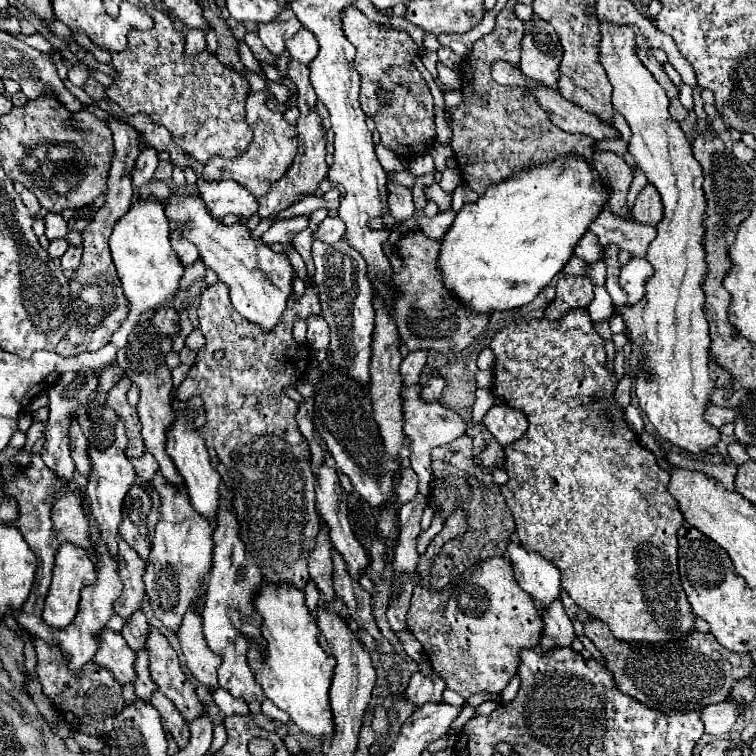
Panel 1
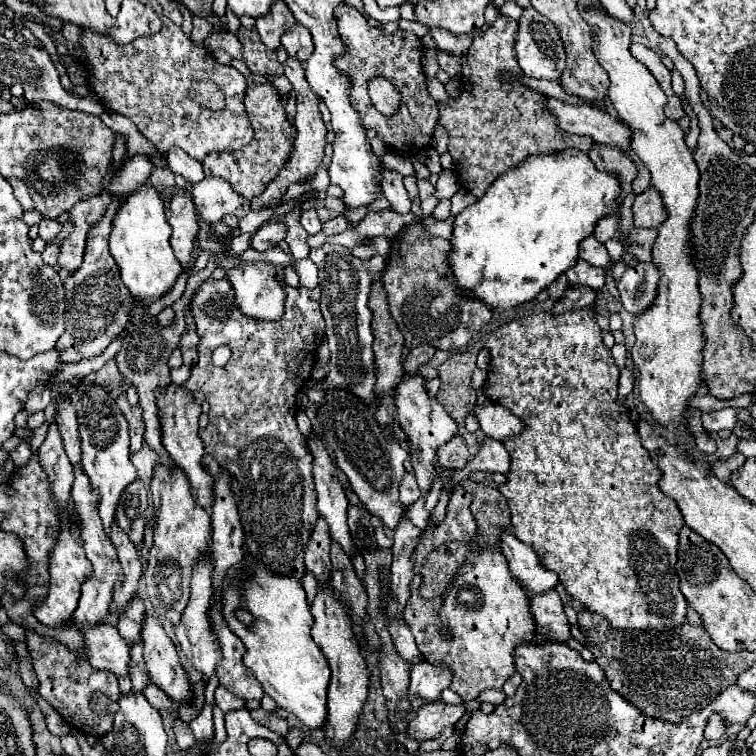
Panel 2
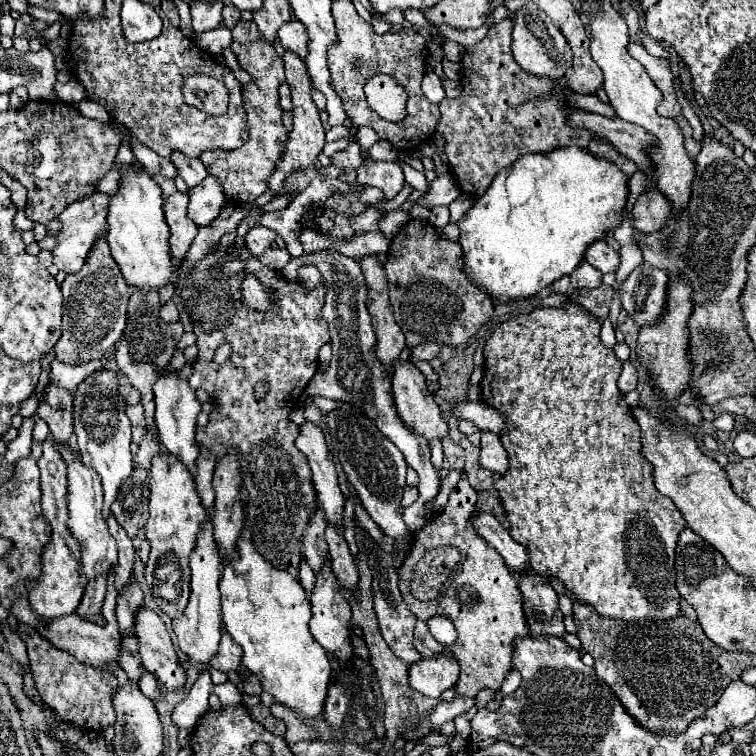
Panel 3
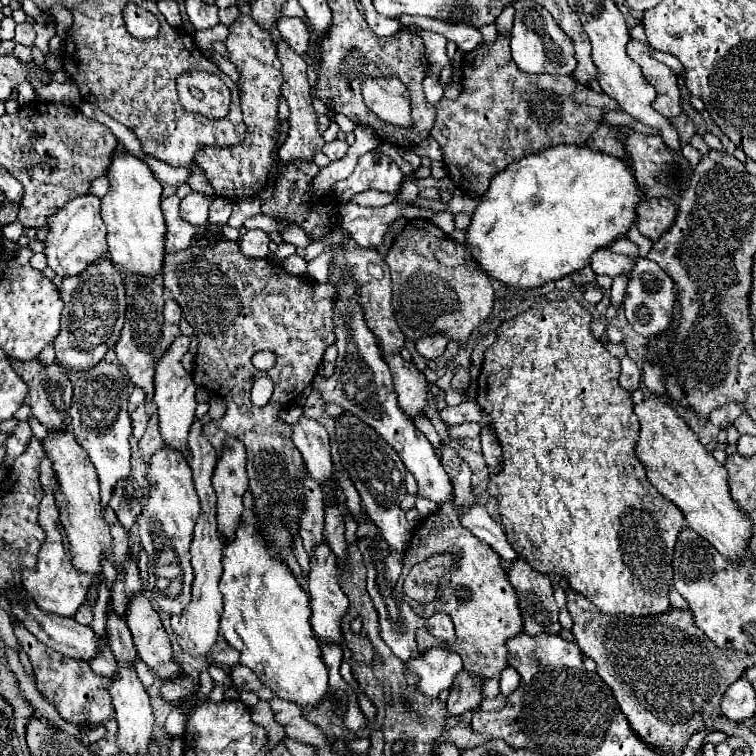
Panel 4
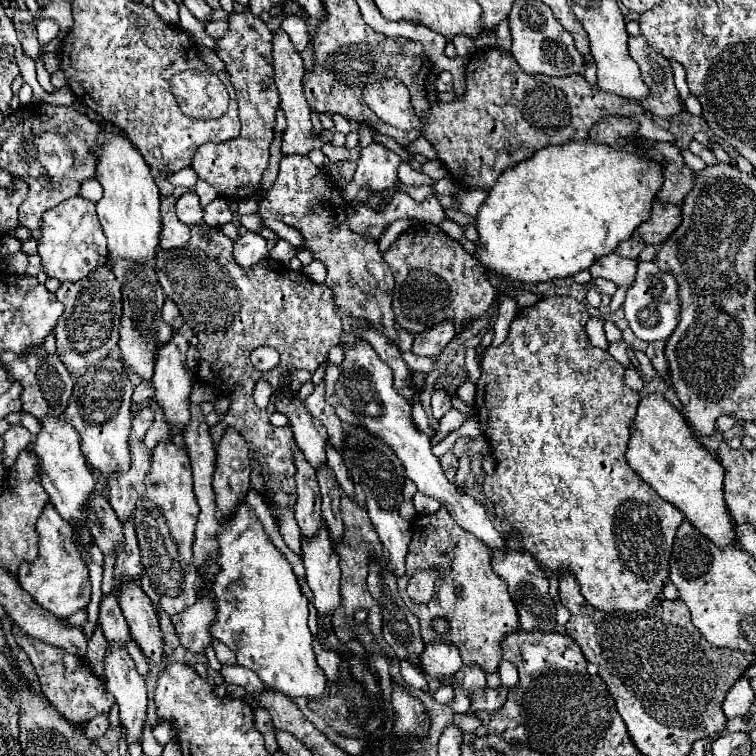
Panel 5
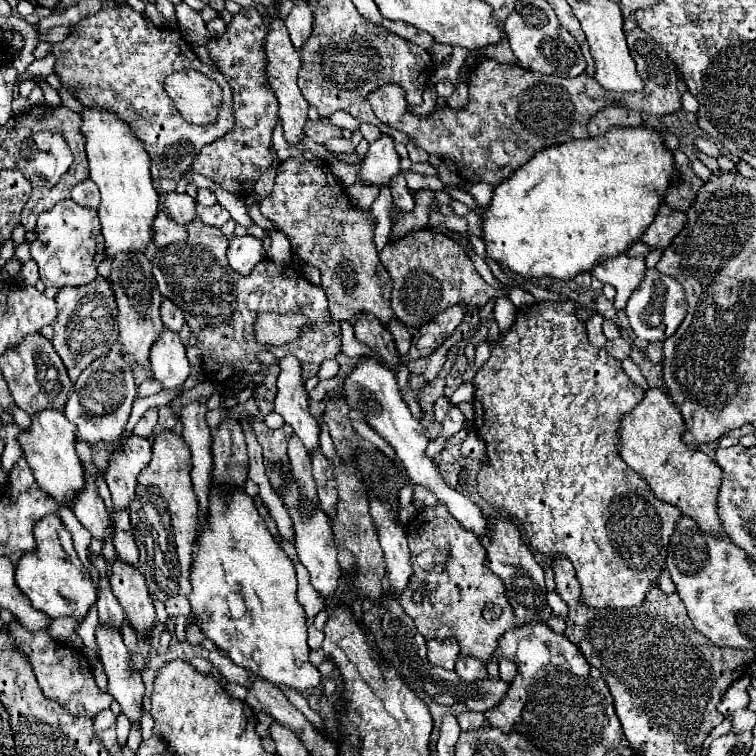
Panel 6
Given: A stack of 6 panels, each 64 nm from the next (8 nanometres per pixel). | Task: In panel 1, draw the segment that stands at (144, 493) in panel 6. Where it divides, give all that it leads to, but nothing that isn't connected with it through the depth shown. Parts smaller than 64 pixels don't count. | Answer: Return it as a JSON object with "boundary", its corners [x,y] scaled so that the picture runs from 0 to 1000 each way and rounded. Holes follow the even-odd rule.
{"boundary":[[[206,624],[206,630],[201,632],[201,646],[212,656],[212,688],[206,693],[204,709],[198,712],[201,728],[190,757],[190,772],[204,815],[222,833],[233,836],[246,807],[272,783],[272,762],[280,743],[283,698],[278,698],[275,688],[270,688],[270,683],[254,672],[243,643],[233,646],[230,640],[220,638],[212,624]]]}

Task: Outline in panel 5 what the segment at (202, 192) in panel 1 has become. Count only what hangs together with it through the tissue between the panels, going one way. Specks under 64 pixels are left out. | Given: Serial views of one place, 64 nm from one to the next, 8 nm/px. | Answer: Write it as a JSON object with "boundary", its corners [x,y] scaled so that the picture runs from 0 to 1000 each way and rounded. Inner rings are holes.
{"boundary":[[[246,254],[233,265],[233,286],[249,299],[259,299],[267,294],[267,272],[257,254]]]}

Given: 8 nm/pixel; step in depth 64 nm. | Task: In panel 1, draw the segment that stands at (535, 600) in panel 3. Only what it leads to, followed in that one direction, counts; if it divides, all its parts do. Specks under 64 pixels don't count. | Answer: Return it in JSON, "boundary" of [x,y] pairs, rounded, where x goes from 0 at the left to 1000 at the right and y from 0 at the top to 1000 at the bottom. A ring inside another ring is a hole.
{"boundary":[[[733,794],[717,807],[717,841],[714,841],[714,857],[728,860],[733,854],[754,854],[759,841],[757,823],[751,812],[746,810],[746,802],[741,794]]]}

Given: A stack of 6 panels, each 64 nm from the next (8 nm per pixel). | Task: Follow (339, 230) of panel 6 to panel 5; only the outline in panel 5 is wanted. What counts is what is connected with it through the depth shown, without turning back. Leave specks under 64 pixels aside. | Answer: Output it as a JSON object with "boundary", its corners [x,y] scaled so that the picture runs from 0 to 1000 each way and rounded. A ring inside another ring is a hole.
{"boundary":[[[376,206],[362,246],[344,267],[347,288],[365,288],[399,310],[413,341],[431,352],[431,378],[442,386],[442,402],[455,418],[484,423],[508,444],[524,447],[526,431],[519,413],[519,360],[505,344],[495,315],[471,310],[460,299],[460,270],[447,257],[447,246],[431,238],[431,225],[405,214],[405,206]]]}

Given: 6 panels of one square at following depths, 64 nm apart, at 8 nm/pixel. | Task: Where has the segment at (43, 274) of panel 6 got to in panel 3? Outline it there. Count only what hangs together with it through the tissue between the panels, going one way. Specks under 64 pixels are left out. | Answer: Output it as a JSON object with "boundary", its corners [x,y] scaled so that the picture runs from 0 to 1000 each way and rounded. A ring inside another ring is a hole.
{"boundary":[[[124,254],[116,262],[106,262],[103,267],[95,267],[87,275],[87,280],[82,280],[77,286],[77,291],[82,294],[82,302],[77,307],[77,320],[69,328],[69,344],[77,357],[82,357],[87,362],[98,362],[111,352],[130,312],[140,307],[140,265],[143,265],[140,257]]]}

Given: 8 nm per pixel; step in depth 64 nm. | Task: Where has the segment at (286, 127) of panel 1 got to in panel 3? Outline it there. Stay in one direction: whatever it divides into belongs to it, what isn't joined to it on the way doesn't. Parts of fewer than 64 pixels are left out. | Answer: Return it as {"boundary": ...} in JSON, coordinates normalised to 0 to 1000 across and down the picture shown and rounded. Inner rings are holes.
{"boundary":[[[317,26],[307,37],[307,69],[315,77],[320,93],[333,101],[333,108],[320,116],[323,127],[323,148],[328,153],[331,180],[323,193],[315,198],[272,198],[262,209],[270,212],[270,220],[278,233],[283,233],[302,265],[307,267],[328,267],[333,270],[354,246],[354,235],[365,222],[365,212],[373,206],[381,175],[373,167],[373,143],[368,138],[368,116],[376,108],[376,85],[373,77],[365,74],[362,61],[344,45],[336,29]]]}

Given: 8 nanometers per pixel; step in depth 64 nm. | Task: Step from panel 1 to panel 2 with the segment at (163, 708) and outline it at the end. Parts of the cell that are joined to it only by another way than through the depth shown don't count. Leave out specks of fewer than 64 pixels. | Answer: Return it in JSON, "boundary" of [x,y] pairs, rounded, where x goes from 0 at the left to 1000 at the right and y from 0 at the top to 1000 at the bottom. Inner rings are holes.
{"boundary":[[[198,905],[198,907],[193,907],[190,913],[193,913],[190,921],[196,923],[196,929],[198,929],[206,939],[212,939],[212,937],[225,937],[225,923],[222,923],[206,905]],[[230,952],[230,971],[233,971],[233,981],[235,981],[235,987],[238,987],[241,992],[257,987],[257,981],[259,981],[254,966],[249,963],[249,958],[243,958],[243,955],[238,955],[238,952]]]}

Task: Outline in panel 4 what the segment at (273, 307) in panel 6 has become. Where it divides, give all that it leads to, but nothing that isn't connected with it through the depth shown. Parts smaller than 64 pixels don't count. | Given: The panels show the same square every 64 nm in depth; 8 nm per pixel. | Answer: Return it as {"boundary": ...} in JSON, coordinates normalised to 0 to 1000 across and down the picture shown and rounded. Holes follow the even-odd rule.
{"boundary":[[[296,312],[286,315],[283,323],[278,325],[254,323],[243,333],[220,336],[214,347],[214,368],[217,368],[217,381],[222,381],[228,394],[235,399],[246,426],[257,434],[257,442],[265,452],[254,495],[257,508],[291,519],[291,524],[302,534],[299,548],[291,556],[280,556],[278,561],[270,563],[270,577],[278,582],[278,587],[288,601],[294,598],[299,577],[315,577],[315,582],[325,587],[328,598],[325,619],[331,632],[331,648],[339,661],[339,696],[344,706],[352,712],[354,722],[365,730],[365,735],[370,741],[378,741],[378,735],[386,730],[384,714],[394,701],[399,680],[399,624],[405,616],[384,579],[386,566],[370,558],[365,548],[386,537],[392,521],[397,521],[421,492],[429,463],[444,452],[439,421],[442,421],[442,397],[447,394],[447,384],[439,376],[423,376],[418,370],[410,370],[407,365],[386,365],[370,349],[360,349],[360,344],[352,341],[325,344],[315,333],[315,320],[307,320]],[[347,460],[357,460],[368,471],[362,487],[354,492],[339,489],[331,479],[331,474]],[[347,495],[360,500],[362,521],[352,537],[341,540],[331,532],[331,513],[336,503],[344,500]]]}

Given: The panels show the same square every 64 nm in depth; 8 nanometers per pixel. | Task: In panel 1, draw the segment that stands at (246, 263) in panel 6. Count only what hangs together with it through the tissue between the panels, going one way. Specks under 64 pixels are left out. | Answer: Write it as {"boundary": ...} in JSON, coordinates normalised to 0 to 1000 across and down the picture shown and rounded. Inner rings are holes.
{"boundary":[[[407,286],[368,291],[344,312],[344,320],[352,323],[352,325],[360,325],[362,320],[376,323],[376,320],[384,320],[384,312],[389,312],[389,307],[397,307],[397,304],[405,304],[405,302],[407,302]]]}

